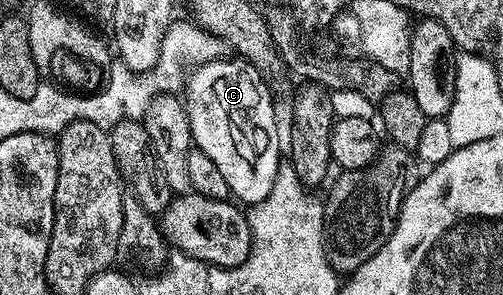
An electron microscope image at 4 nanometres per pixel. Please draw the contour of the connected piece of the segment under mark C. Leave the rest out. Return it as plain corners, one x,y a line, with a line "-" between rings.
244,58
217,59
198,64
192,70
194,72
188,73
187,83
183,88
183,103
189,117
192,143
203,150
203,154
207,154
207,158
211,158
215,166
219,166
223,178
227,178
230,193
234,197
238,196
236,199
242,205
258,204
271,192
277,168
283,162
279,134
275,134
274,93
269,93
269,88
261,77
264,76
262,69
256,68

